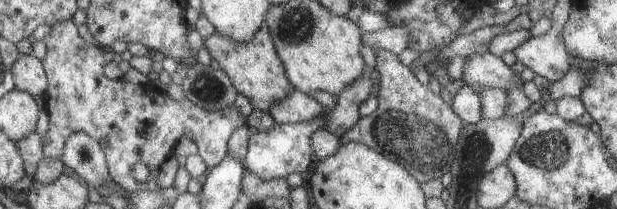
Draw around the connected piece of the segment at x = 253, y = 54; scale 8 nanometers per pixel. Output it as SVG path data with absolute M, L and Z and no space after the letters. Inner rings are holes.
M266 22L259 28L254 39L247 44L239 44L221 32L213 32L204 40L211 58L219 63L220 68L229 76L231 84L237 88L238 94L243 94L251 100L253 109L268 112L271 104L285 100L293 92L294 85L286 75L286 65L279 56L277 46L274 44L273 33Z

